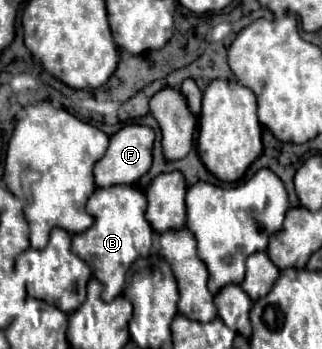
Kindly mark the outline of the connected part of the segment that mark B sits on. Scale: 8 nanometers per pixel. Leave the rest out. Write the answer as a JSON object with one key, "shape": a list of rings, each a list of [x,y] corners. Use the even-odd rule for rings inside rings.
{"shape":[[[115,185],[109,189],[95,189],[87,201],[87,213],[95,219],[93,225],[73,235],[73,251],[79,255],[91,269],[93,275],[103,283],[103,301],[111,301],[123,293],[125,275],[131,263],[139,257],[147,257],[153,243],[153,229],[145,219],[147,197],[131,185]]]}

